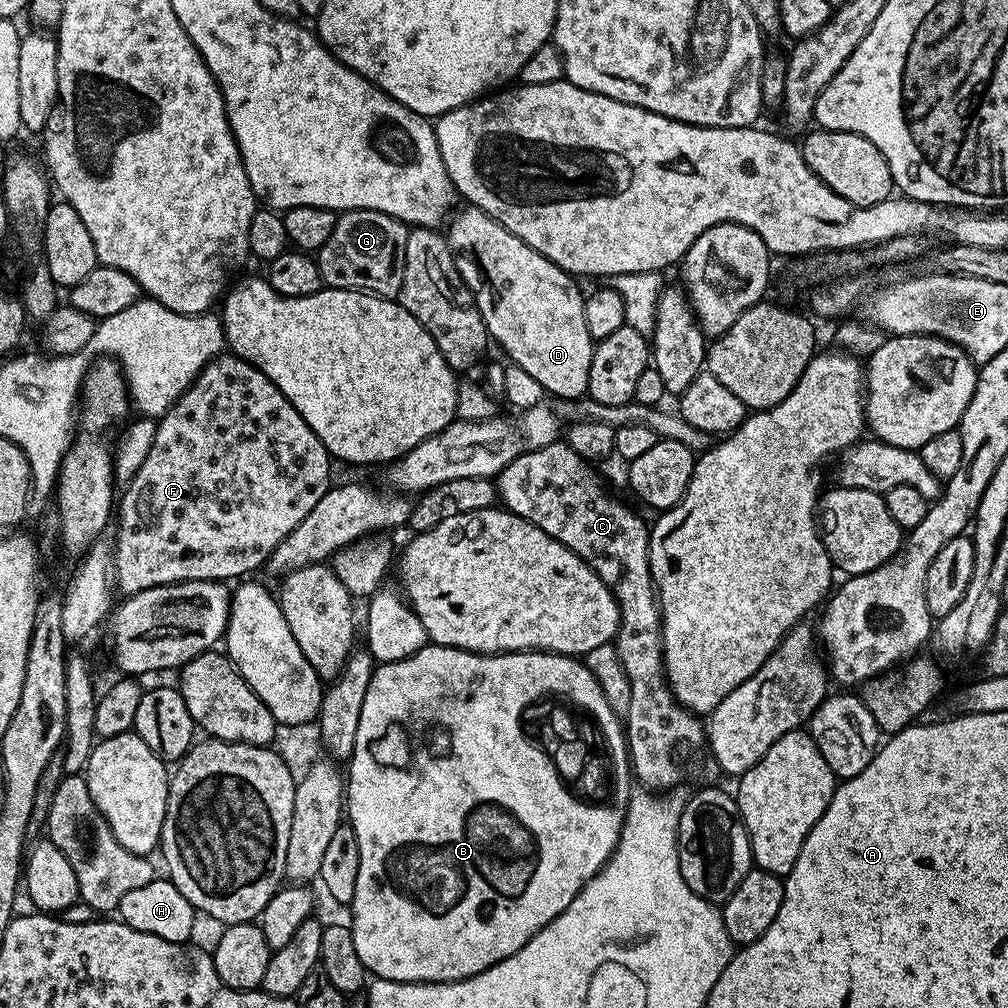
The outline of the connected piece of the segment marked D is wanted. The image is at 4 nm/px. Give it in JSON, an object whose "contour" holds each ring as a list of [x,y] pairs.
{"contour":[[[464,206],[458,212],[447,225],[449,228],[446,239],[452,255],[456,258],[457,270],[476,297],[476,305],[488,328],[489,337],[495,343],[497,340],[501,350],[509,356],[507,359],[526,370],[549,397],[552,395],[560,400],[575,401],[581,399],[588,391],[594,347],[594,341],[586,326],[585,293],[580,293],[579,286],[575,284],[577,281],[569,273],[547,260],[541,252],[534,250],[526,242],[522,242],[522,238],[510,234],[510,230],[503,228],[493,216],[471,206]]]}

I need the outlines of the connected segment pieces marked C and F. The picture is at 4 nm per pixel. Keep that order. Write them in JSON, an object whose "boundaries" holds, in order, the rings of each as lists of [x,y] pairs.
{"boundaries":[[[[567,442],[547,444],[541,448],[533,448],[523,452],[521,456],[514,458],[514,462],[510,462],[506,465],[494,478],[496,495],[499,503],[503,505],[507,511],[513,512],[514,515],[522,517],[522,519],[526,522],[530,522],[534,526],[538,526],[546,534],[550,534],[550,538],[562,542],[562,546],[566,546],[574,554],[578,554],[578,558],[585,560],[594,570],[594,574],[598,574],[598,578],[602,578],[602,582],[606,582],[606,586],[614,594],[614,598],[618,602],[618,610],[620,611],[620,629],[616,632],[614,643],[618,650],[618,658],[622,658],[622,666],[626,669],[626,678],[630,678],[630,710],[626,717],[626,723],[628,723],[628,741],[626,741],[626,747],[628,749],[630,768],[634,773],[635,779],[637,776],[637,778],[644,783],[641,785],[643,785],[645,789],[676,790],[684,786],[680,784],[686,783],[687,780],[699,770],[700,763],[703,762],[704,756],[706,760],[706,724],[697,713],[689,712],[688,709],[682,707],[674,698],[672,689],[668,687],[668,676],[664,672],[664,647],[662,646],[662,625],[660,624],[660,602],[656,585],[652,582],[650,562],[648,561],[649,525],[647,523],[644,525],[643,518],[640,517],[630,505],[623,504],[616,496],[611,496],[611,494],[604,489],[603,482],[592,473],[592,468],[593,465],[580,457]]],[[[221,354],[205,366],[196,376],[196,381],[183,392],[173,404],[168,407],[168,411],[159,417],[154,434],[153,446],[150,454],[146,455],[146,460],[139,466],[137,472],[131,480],[127,481],[124,497],[118,500],[118,520],[120,525],[116,528],[116,542],[114,541],[114,551],[112,554],[111,567],[114,569],[115,587],[124,591],[123,595],[129,597],[136,592],[141,592],[154,586],[163,584],[181,584],[187,580],[219,580],[221,582],[232,582],[237,578],[244,578],[247,572],[252,572],[255,568],[263,569],[268,562],[268,555],[322,502],[322,494],[326,494],[330,487],[328,479],[332,476],[333,461],[328,455],[326,446],[310,430],[310,426],[298,414],[298,410],[266,378],[266,374],[249,364],[247,360],[235,354]]]]}

